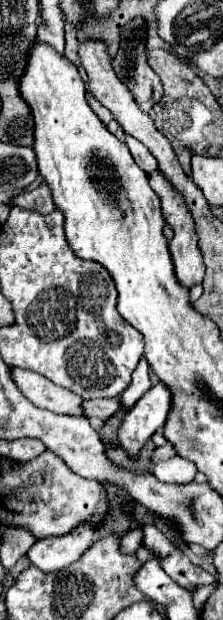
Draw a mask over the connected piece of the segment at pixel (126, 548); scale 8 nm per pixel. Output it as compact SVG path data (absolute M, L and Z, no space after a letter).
M134 528L134 530L130 530L130 532L122 538L120 548L122 548L122 552L126 552L126 554L134 554L134 552L142 546L142 540L144 540L142 528Z

